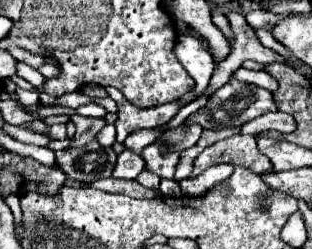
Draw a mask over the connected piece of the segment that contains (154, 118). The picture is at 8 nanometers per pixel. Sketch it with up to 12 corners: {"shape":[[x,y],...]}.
{"shape":[[107,88],[119,108],[117,142],[139,128],[167,124],[181,102],[137,108],[125,96]]}

